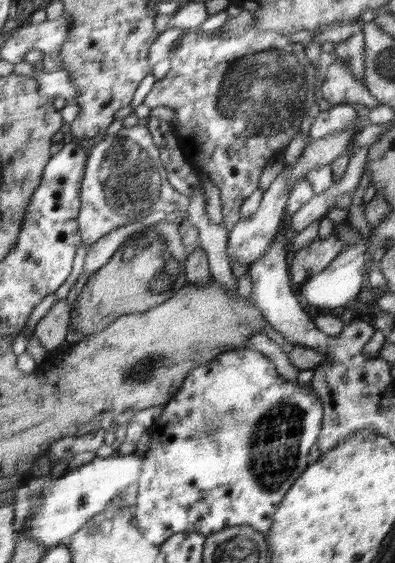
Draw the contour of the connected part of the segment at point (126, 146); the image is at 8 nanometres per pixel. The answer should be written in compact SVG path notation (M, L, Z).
M144 124L129 128L122 127L115 135L105 134L103 141L98 142L90 150L80 188L80 210L77 220L80 236L86 248L112 230L141 221L152 212L158 212L158 210L166 214L172 214L177 210L187 212L188 206L190 206L190 198L174 190L172 184L168 182L168 172L160 161L159 150Z

